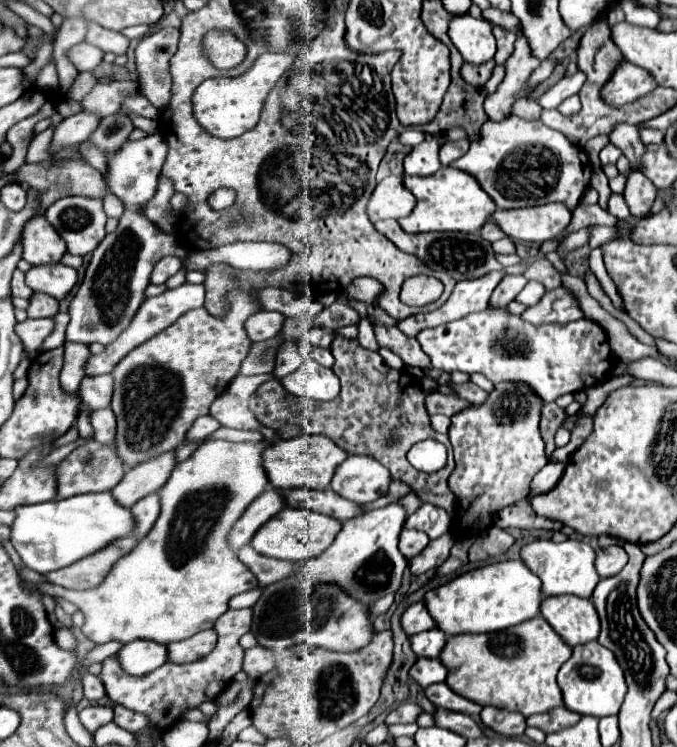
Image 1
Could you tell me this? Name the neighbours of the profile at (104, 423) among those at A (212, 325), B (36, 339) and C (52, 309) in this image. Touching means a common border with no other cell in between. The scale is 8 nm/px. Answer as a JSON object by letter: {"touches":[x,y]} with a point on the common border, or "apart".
{"A":{"touches":[116,426]},"B":"apart","C":"apart"}

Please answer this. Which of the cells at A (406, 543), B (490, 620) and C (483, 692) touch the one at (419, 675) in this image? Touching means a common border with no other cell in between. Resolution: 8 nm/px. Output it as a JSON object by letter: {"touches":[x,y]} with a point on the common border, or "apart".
{"A":"apart","B":"apart","C":{"touches":[445,667]}}

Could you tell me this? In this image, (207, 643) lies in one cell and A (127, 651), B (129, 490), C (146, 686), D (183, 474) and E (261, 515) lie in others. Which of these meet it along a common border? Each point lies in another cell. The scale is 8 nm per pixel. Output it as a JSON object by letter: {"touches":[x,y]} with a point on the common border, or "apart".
{"A":{"touches":[167,653]},"B":"apart","C":{"touches":[203,656]},"D":{"touches":[189,636]},"E":"apart"}

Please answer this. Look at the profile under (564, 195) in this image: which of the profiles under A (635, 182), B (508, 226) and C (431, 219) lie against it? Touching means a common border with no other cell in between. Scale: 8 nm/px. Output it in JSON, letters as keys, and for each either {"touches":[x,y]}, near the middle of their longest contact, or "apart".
{"A":"apart","B":{"touches":[550,202]},"C":{"touches":[476,182]}}

